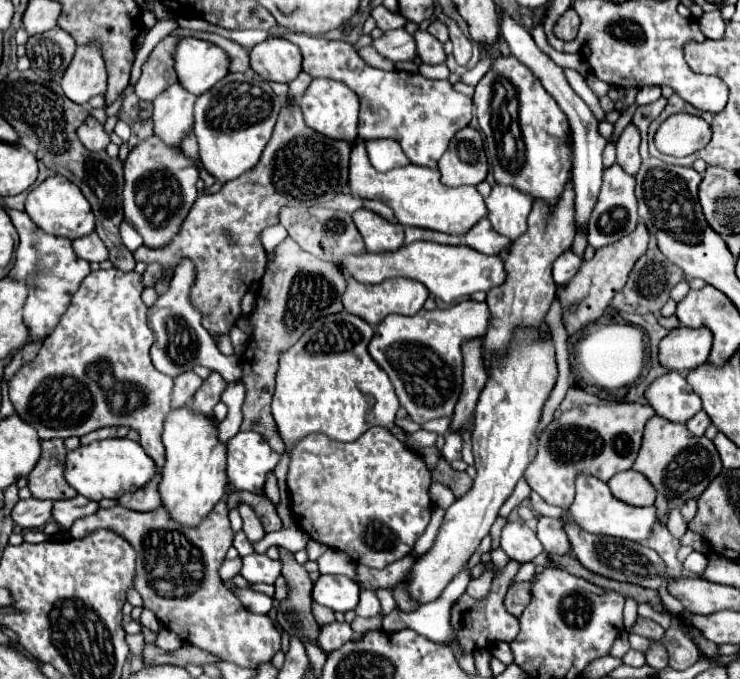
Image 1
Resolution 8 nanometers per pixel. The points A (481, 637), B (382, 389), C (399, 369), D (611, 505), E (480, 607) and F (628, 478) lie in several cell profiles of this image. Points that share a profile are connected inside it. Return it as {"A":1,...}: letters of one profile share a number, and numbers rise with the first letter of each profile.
{"A":1,"B":2,"C":3,"D":4,"E":1,"F":5}

